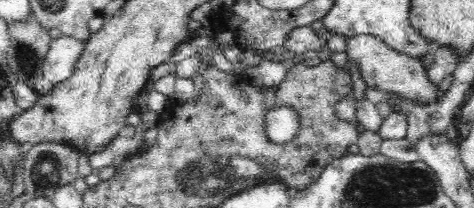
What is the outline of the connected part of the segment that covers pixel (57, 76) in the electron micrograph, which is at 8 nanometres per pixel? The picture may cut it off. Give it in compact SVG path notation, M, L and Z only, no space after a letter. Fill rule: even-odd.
M63 34L52 39L44 61L43 78L54 86L71 78L84 48L85 43L76 42L75 39Z

